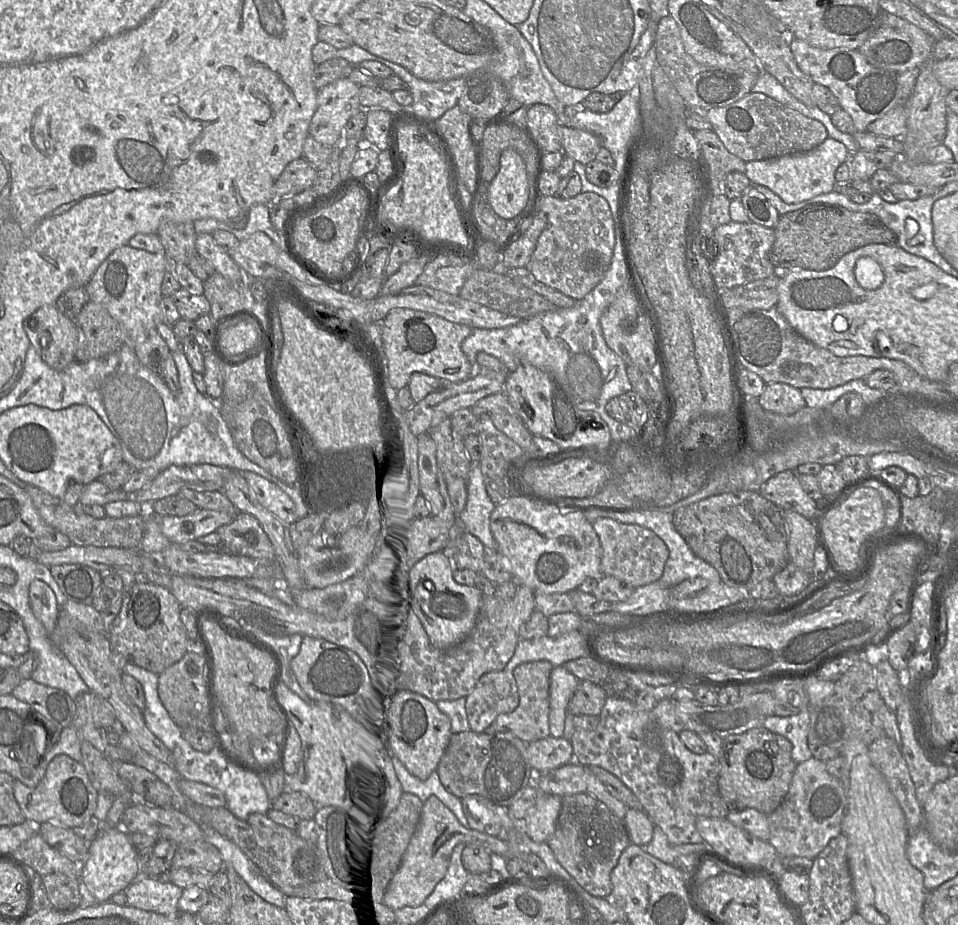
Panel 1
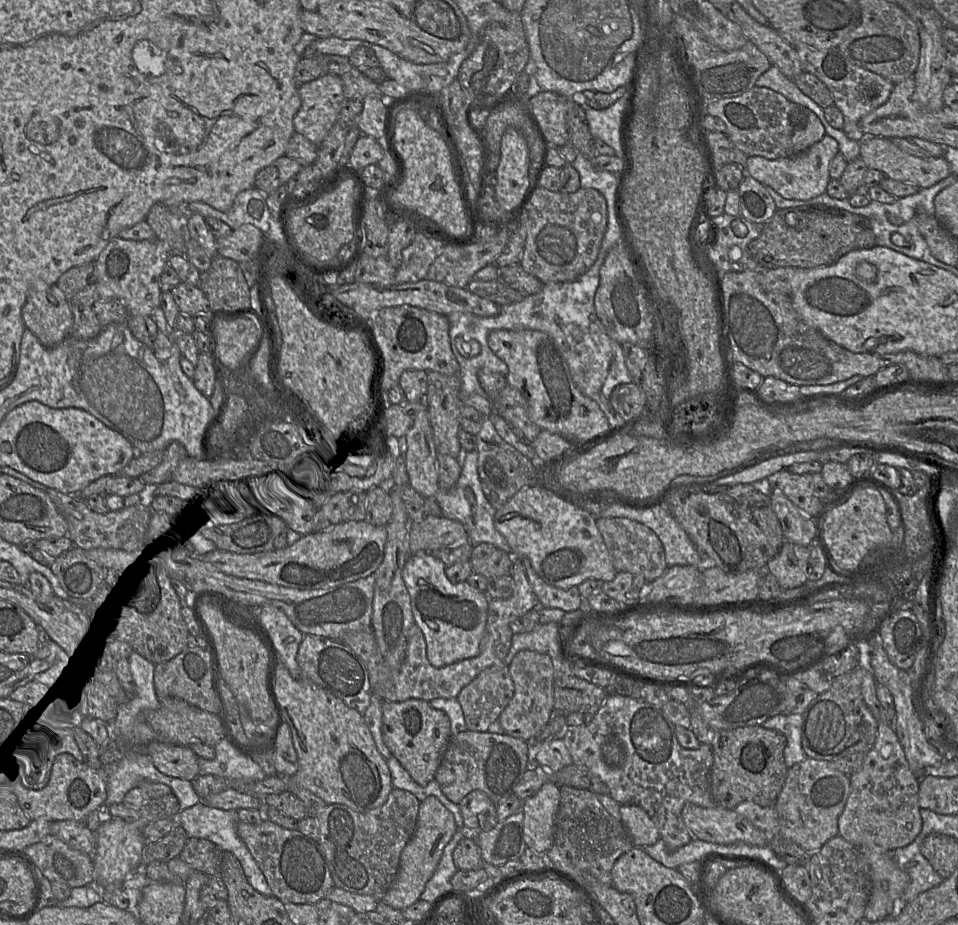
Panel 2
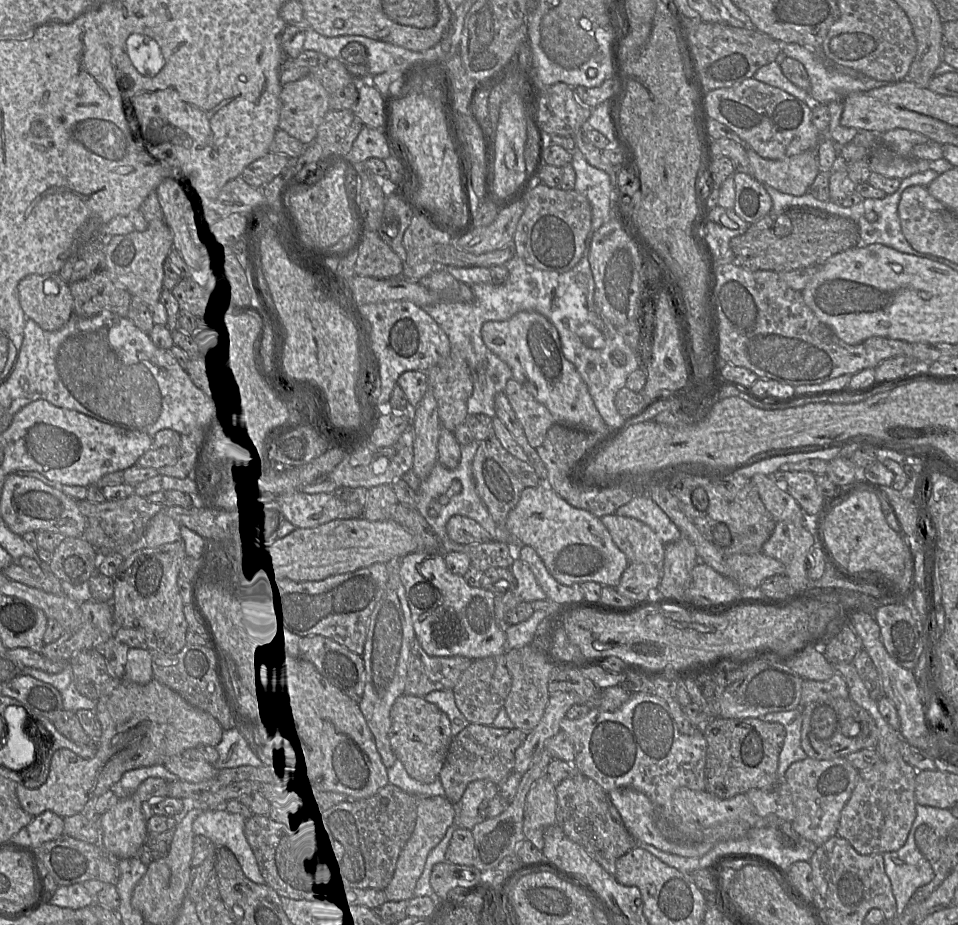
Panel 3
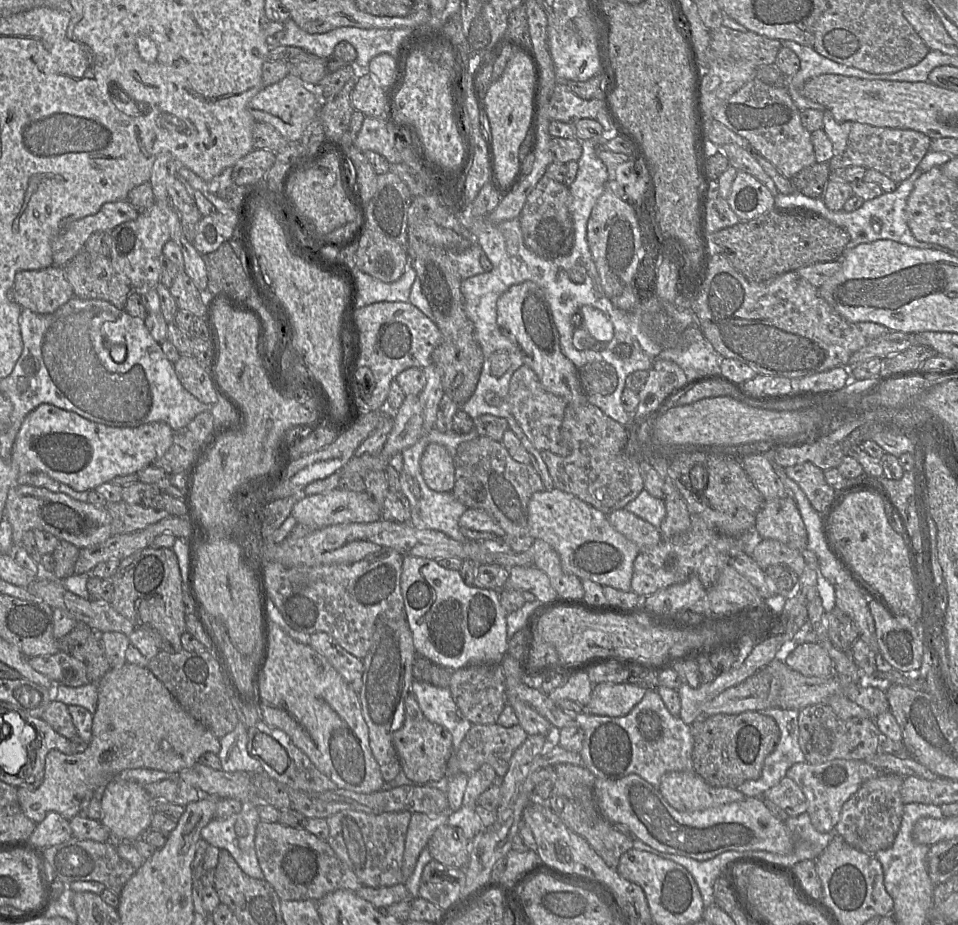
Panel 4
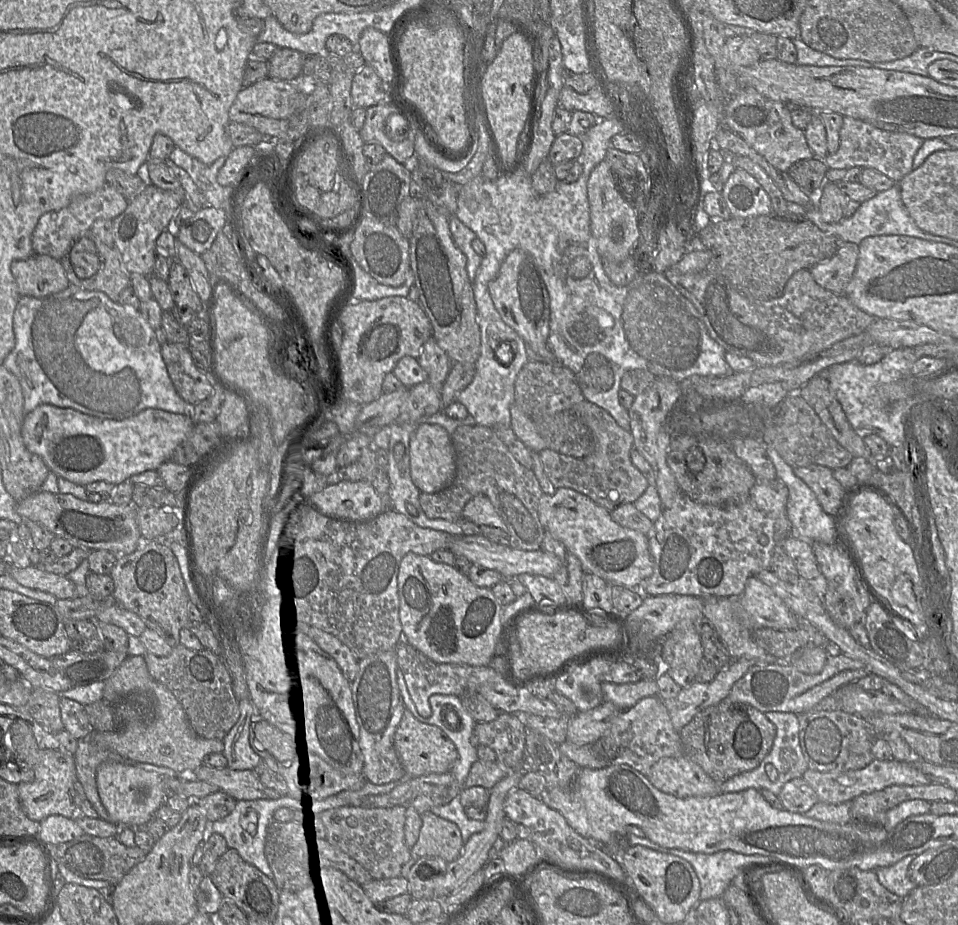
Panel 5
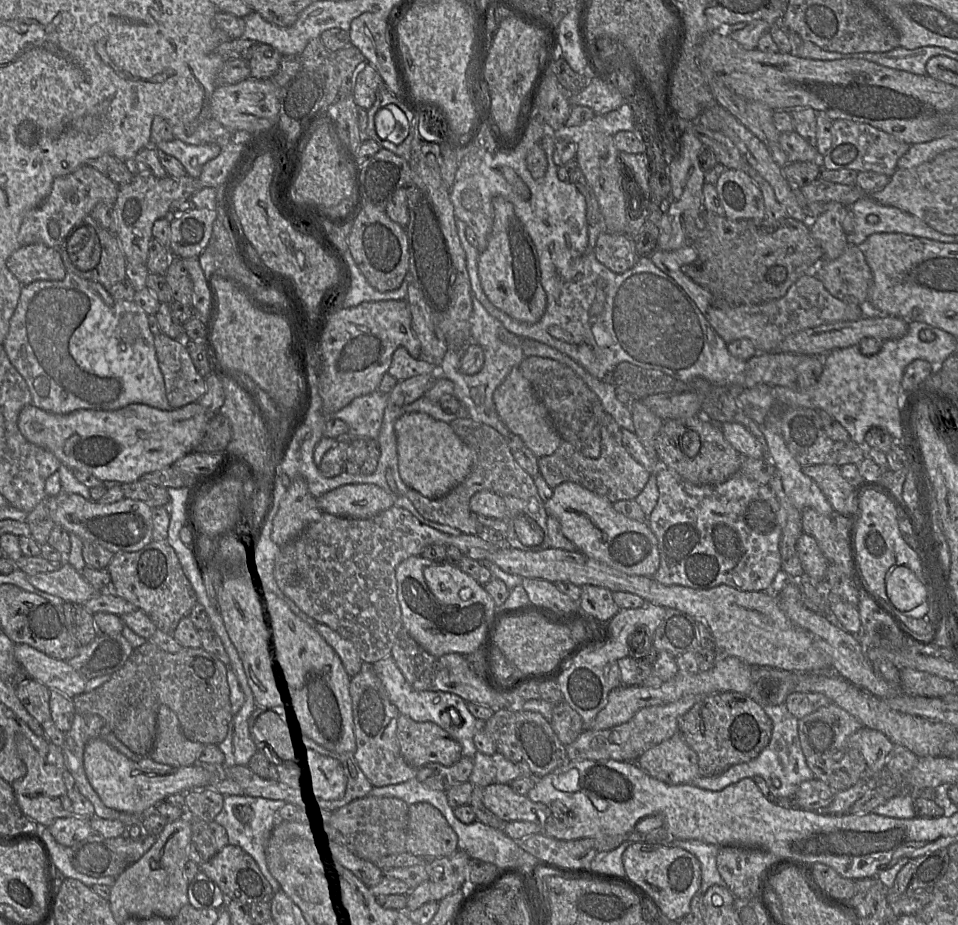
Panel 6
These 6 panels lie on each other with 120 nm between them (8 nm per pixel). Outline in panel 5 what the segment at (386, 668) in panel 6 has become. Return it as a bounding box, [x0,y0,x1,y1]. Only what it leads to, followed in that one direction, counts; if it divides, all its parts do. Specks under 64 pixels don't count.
[396,667,478,788]

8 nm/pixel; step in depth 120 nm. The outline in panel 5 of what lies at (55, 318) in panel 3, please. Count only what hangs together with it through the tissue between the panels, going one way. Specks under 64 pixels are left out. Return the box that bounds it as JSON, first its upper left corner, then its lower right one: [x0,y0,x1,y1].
[10,254,70,298]

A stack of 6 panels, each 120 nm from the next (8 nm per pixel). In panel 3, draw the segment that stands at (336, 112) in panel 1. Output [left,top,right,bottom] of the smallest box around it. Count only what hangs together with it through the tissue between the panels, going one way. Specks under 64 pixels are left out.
[279,74,330,145]

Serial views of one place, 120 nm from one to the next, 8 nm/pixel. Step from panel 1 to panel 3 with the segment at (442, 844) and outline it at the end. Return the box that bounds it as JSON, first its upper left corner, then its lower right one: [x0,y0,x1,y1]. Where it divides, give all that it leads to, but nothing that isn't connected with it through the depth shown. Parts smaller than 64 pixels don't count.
[384,796,455,901]

